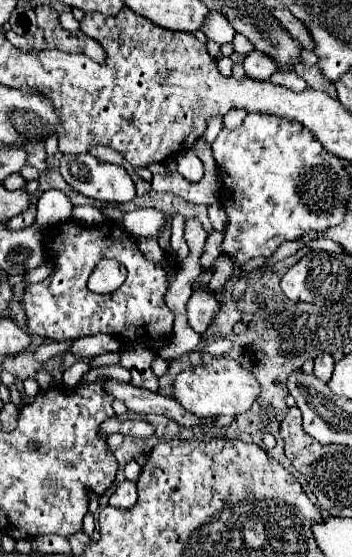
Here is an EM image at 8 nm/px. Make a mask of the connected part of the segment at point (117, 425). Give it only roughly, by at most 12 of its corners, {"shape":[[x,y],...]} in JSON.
{"shape":[[119,418],[105,420],[99,426],[101,436],[113,432],[129,434],[127,422]]}

